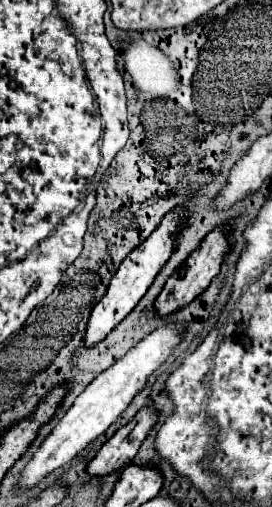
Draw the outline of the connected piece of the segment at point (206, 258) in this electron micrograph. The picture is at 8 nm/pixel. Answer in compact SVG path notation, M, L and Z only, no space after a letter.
M220 228L220 230L210 232L210 234L204 238L202 246L190 254L190 258L186 260L184 268L178 270L178 272L174 272L174 274L168 278L168 282L166 282L166 286L162 288L160 296L154 300L154 312L164 318L164 316L180 310L182 306L190 304L194 298L198 298L198 296L208 288L210 280L220 272L220 264L222 264L226 252L228 252L226 228Z

